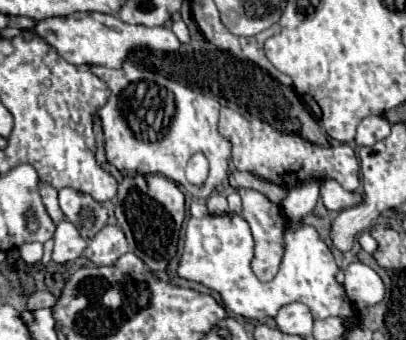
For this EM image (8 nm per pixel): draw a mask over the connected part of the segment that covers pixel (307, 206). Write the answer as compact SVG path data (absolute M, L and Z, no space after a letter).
M310 178L294 188L290 188L288 198L284 198L284 202L280 204L284 210L284 216L290 222L300 222L302 216L310 214L316 200L318 200L318 190L320 190L320 182L316 178Z

